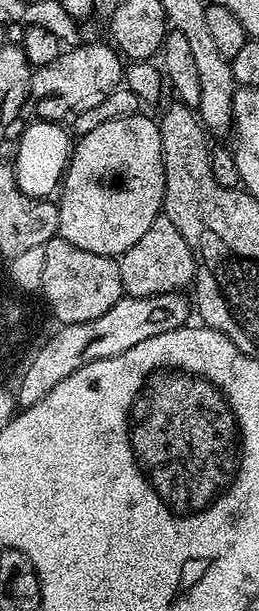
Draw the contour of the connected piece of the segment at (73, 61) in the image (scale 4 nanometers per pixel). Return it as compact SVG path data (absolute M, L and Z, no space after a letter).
M112 44L84 45L66 48L55 63L34 68L29 78L29 97L41 101L44 97L58 97L73 111L95 107L107 99L107 95L122 84L121 61L123 57Z

